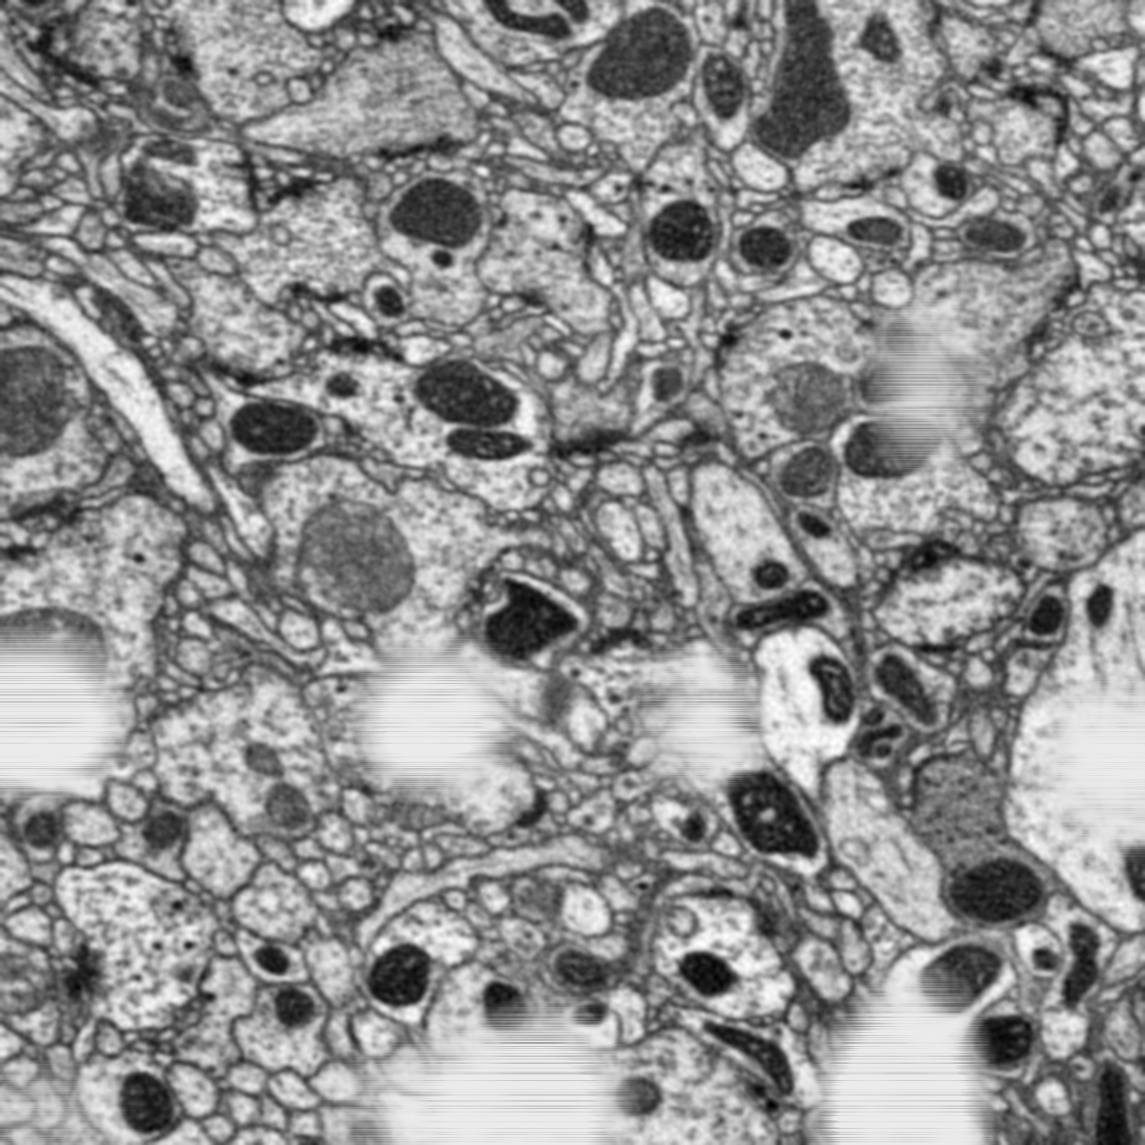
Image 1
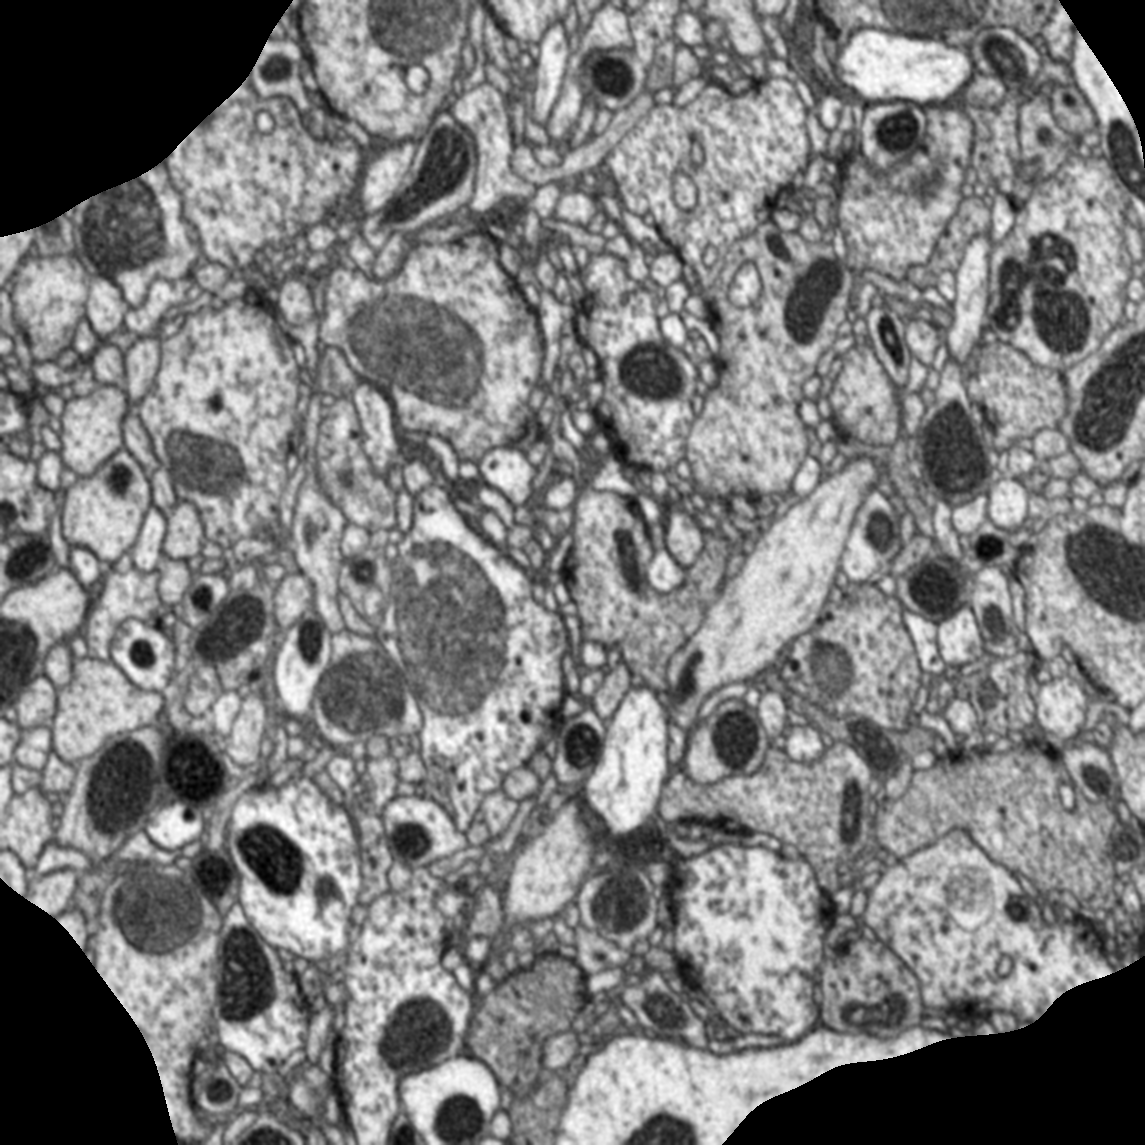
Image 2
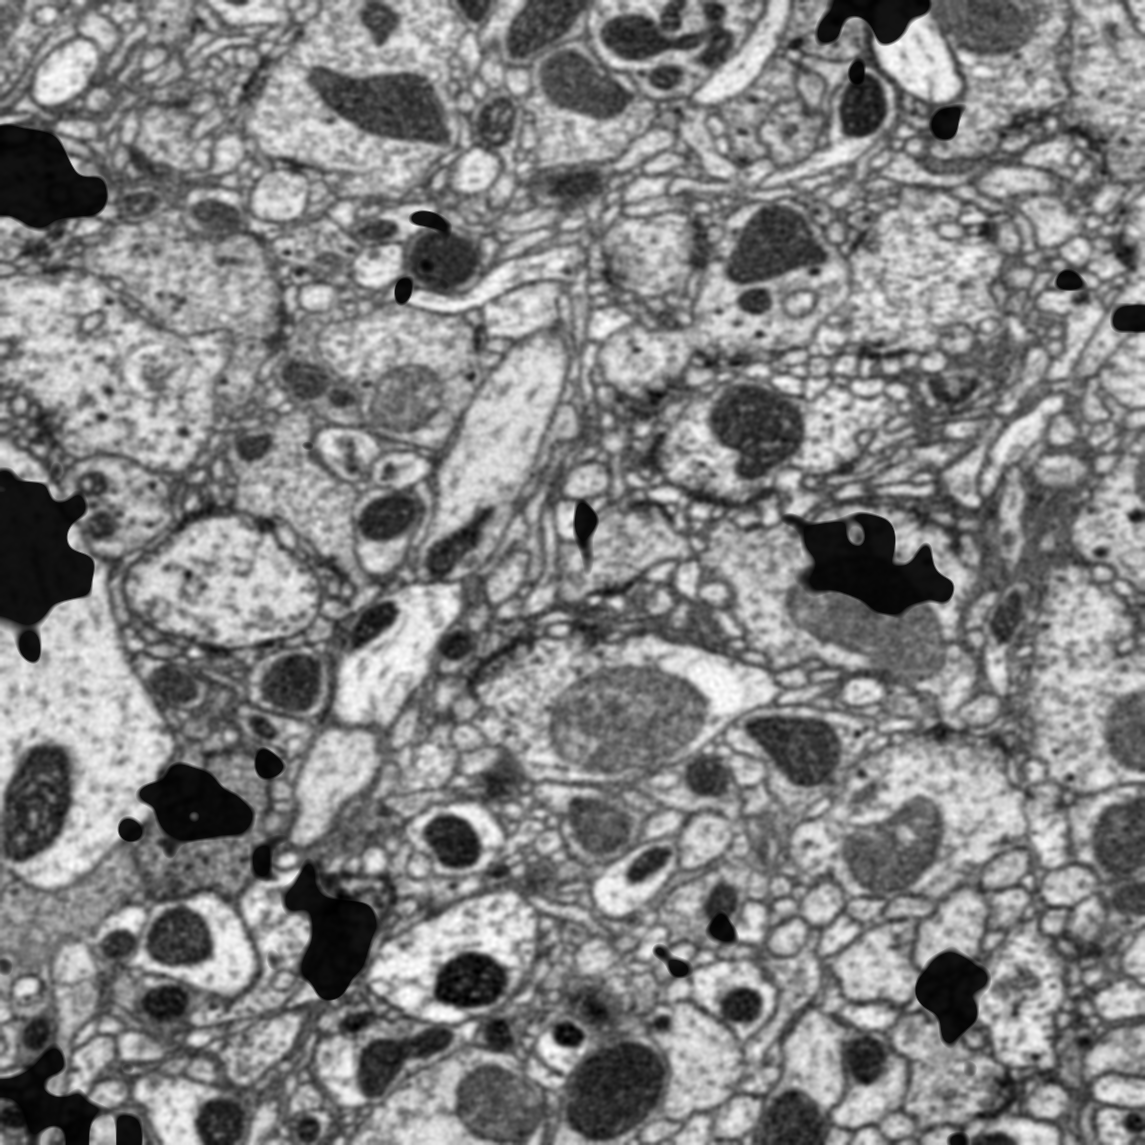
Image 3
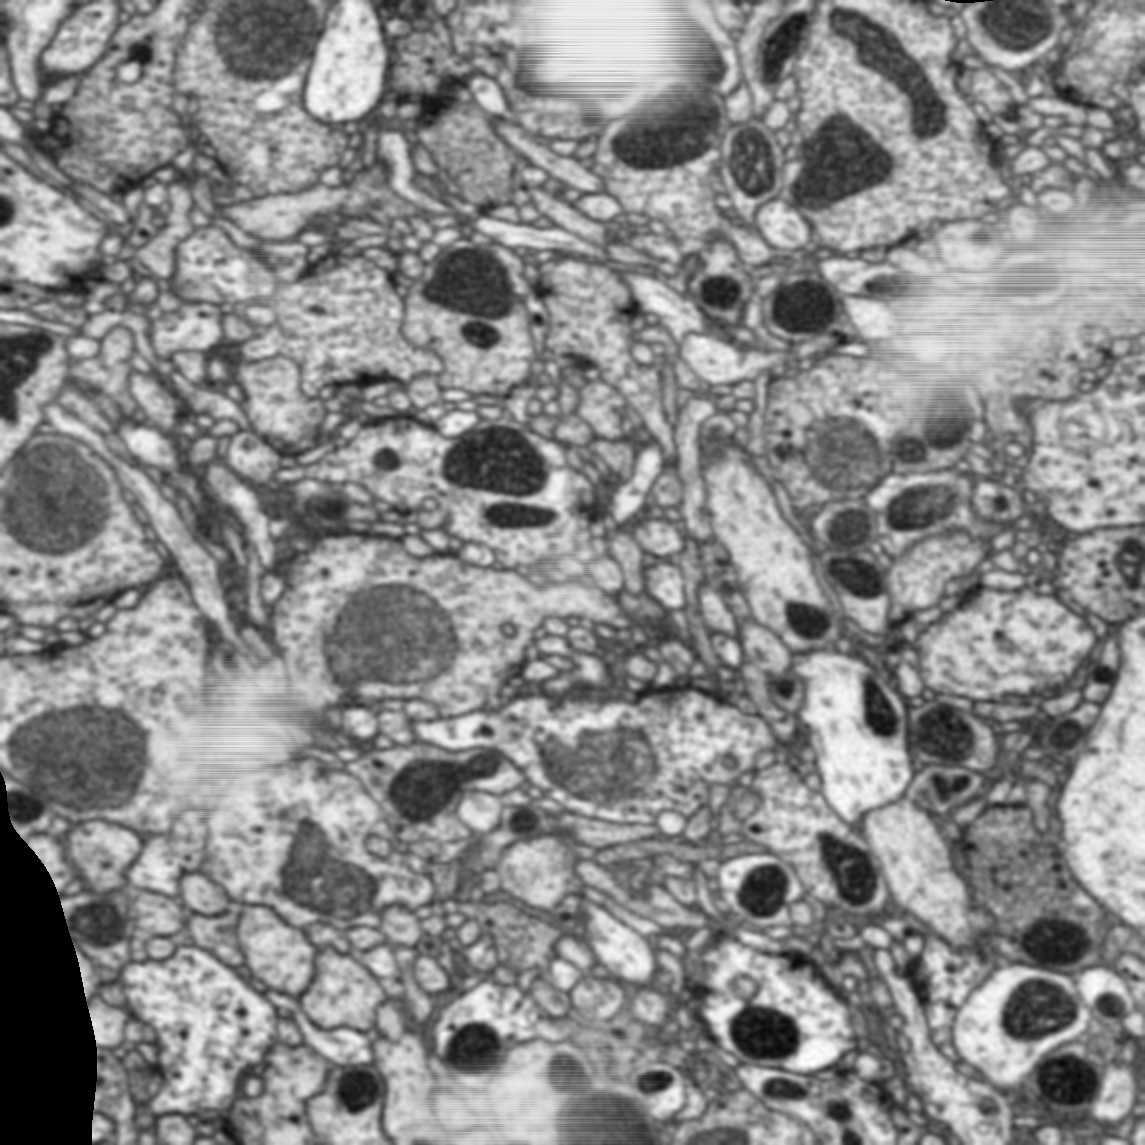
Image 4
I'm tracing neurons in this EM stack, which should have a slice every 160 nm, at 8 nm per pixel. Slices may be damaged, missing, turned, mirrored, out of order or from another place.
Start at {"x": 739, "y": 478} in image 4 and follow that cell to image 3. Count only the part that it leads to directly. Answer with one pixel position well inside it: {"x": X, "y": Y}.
{"x": 491, "y": 458}

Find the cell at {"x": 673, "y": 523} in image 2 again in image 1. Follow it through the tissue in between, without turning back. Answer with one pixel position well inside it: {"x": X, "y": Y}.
{"x": 621, "y": 479}

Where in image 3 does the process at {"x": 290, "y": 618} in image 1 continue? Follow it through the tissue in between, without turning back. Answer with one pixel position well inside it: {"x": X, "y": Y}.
{"x": 859, "y": 690}

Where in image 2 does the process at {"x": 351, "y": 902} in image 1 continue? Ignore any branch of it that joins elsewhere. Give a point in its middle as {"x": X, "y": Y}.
{"x": 173, "y": 579}

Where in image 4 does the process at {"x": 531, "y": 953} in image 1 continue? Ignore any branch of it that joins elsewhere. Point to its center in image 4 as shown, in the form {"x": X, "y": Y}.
{"x": 597, "y": 1000}

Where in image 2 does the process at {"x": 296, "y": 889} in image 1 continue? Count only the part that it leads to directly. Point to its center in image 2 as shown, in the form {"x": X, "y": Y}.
{"x": 103, "y": 512}

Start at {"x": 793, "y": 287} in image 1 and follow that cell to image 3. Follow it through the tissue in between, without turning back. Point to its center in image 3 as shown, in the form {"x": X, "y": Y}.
{"x": 526, "y": 309}

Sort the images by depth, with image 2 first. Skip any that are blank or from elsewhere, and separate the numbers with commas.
2, 3, 4, 1

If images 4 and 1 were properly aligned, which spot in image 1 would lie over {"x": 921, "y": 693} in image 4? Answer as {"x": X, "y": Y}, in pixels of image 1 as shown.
{"x": 870, "y": 641}

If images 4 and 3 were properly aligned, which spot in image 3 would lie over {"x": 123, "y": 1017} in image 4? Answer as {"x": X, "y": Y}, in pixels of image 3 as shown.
{"x": 1102, "y": 982}

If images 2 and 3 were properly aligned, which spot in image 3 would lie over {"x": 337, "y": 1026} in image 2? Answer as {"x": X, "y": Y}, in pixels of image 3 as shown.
{"x": 309, "y": 996}

